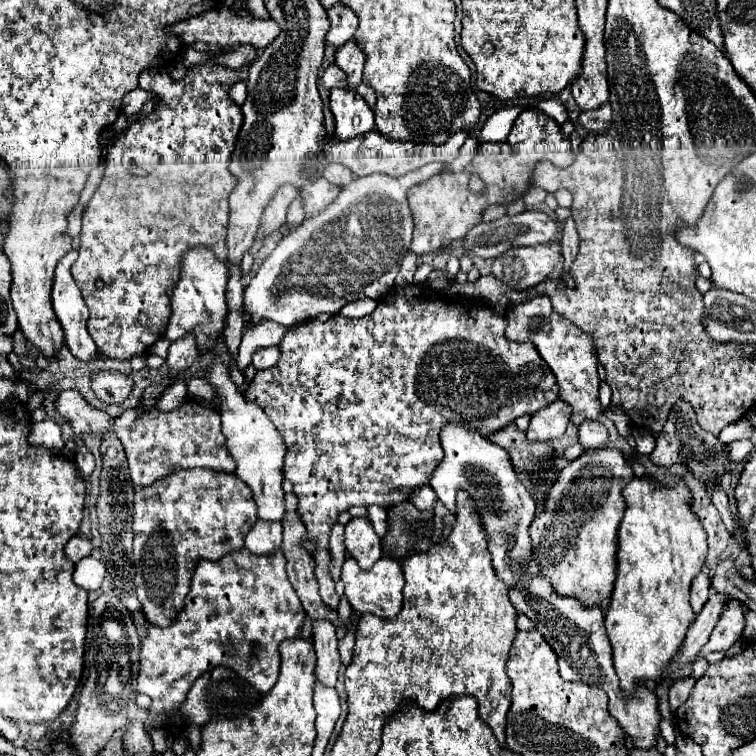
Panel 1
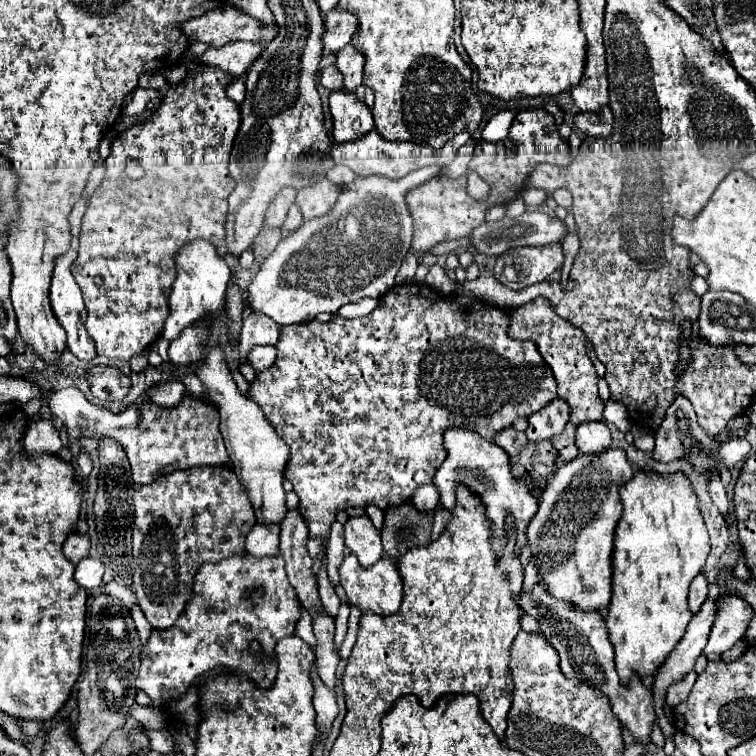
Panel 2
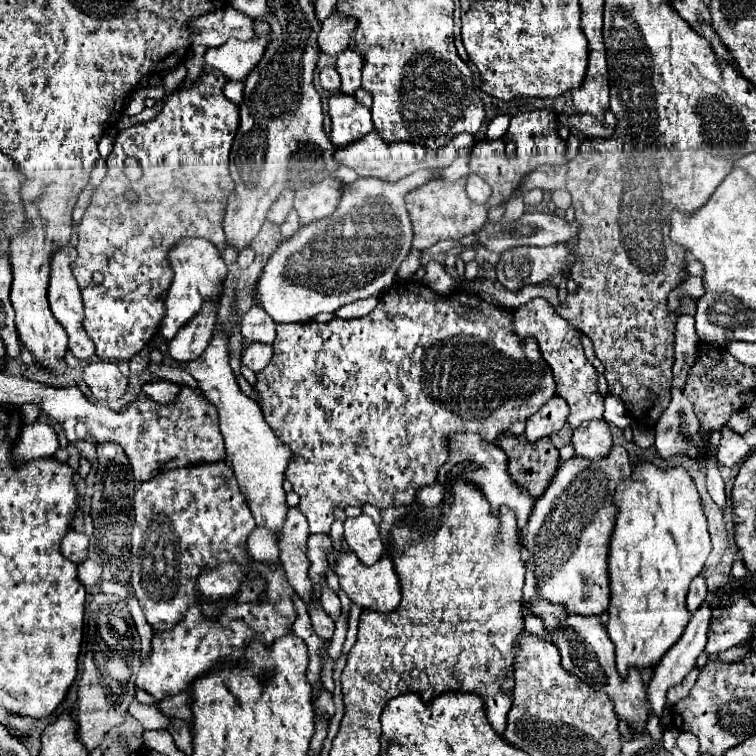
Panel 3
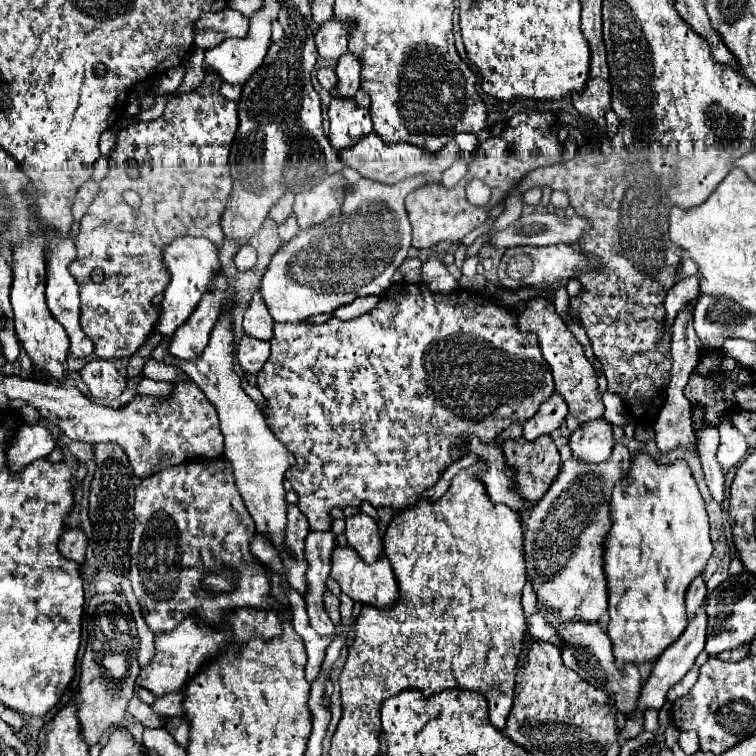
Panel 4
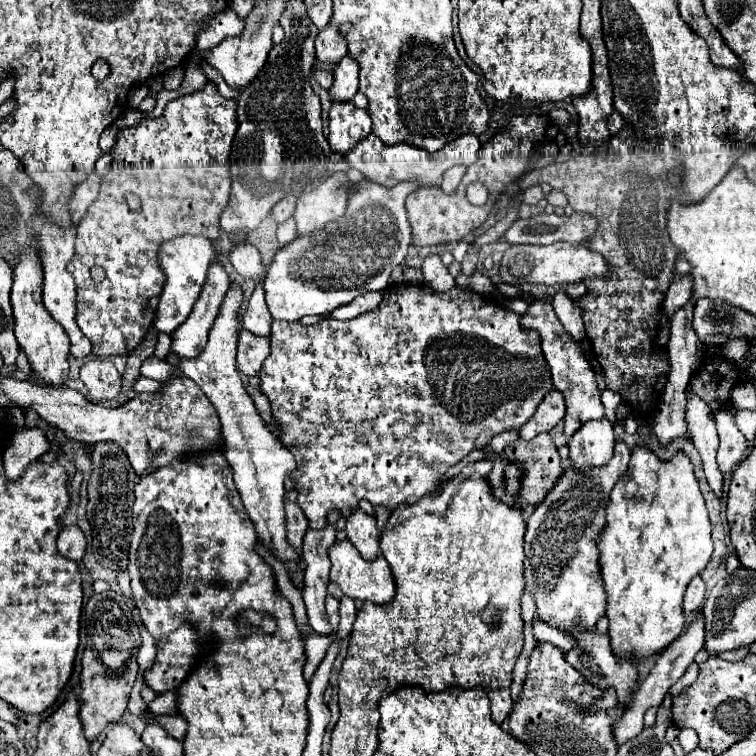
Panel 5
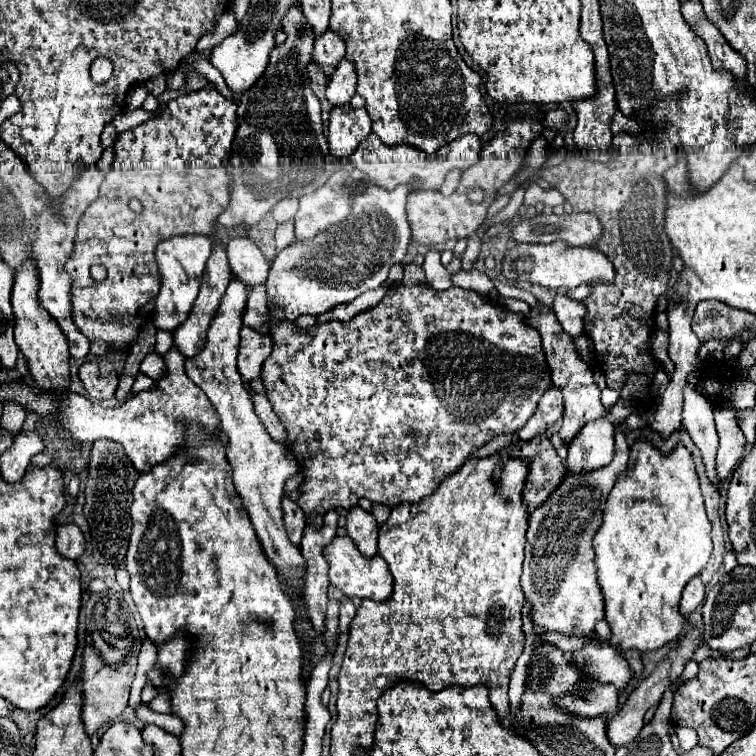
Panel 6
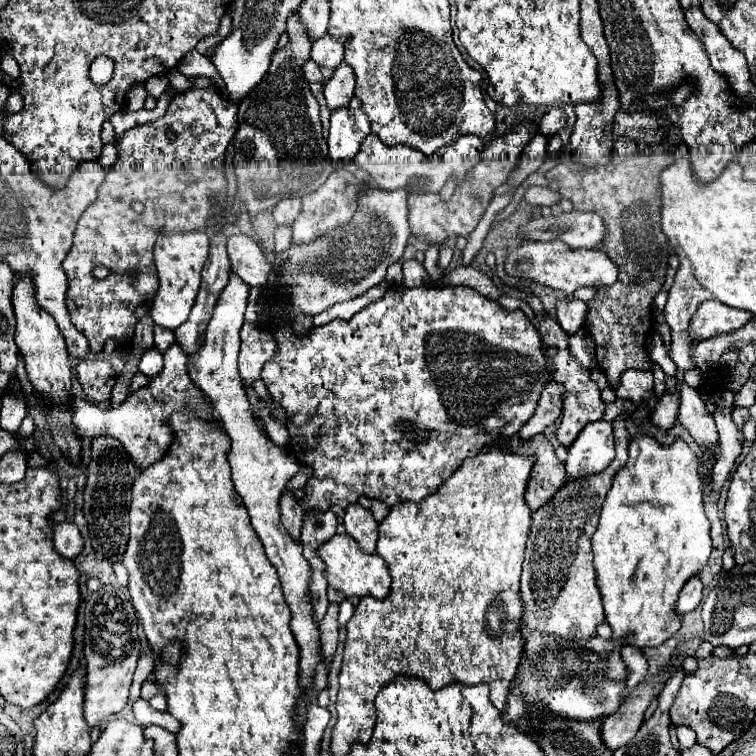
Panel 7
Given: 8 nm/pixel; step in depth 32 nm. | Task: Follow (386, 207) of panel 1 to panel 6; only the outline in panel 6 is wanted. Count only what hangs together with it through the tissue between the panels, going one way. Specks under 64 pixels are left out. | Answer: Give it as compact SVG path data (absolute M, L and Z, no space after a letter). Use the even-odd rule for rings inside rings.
M360 186L356 190L356 196L354 196L354 208L352 208L352 216L344 222L344 224L338 224L336 228L328 228L328 232L322 232L320 236L316 236L316 240L308 240L304 244L290 244L288 248L284 248L282 252L276 254L274 262L272 262L272 268L270 268L270 276L266 280L266 290L268 290L268 304L270 304L270 312L274 318L280 318L280 320L296 320L300 314L312 314L312 316L318 316L318 314L324 314L328 312L332 306L336 304L342 304L342 302L350 302L354 300L356 296L360 296L362 292L370 290L370 288L378 288L386 282L388 278L388 270L390 266L394 264L400 264L404 260L404 254L406 254L406 248L408 248L408 242L410 242L410 226L408 226L408 220L406 220L406 196L412 192L412 188L408 186L400 186L400 188L394 188L394 190L384 190L380 186Z

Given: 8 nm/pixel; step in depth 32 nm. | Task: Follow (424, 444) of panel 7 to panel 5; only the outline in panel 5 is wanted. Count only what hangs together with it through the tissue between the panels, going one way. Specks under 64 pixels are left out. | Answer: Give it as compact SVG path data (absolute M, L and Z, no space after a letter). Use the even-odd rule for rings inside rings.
M390 284L384 292L382 302L376 310L364 312L352 320L340 322L334 318L326 318L314 326L302 326L298 322L272 322L272 352L260 370L262 392L268 396L272 404L272 414L282 426L282 444L294 454L296 458L296 472L292 472L292 480L296 482L298 490L298 506L306 514L312 528L320 530L326 524L326 514L332 508L346 510L358 508L362 498L370 500L374 506L396 508L400 504L416 504L422 496L432 494L444 472L456 466L462 458L466 458L478 444L488 444L496 434L506 430L520 430L528 418L536 412L540 400L552 390L552 378L548 376L548 364L540 352L540 336L532 330L520 326L520 314L504 308L494 306L492 300L480 296L472 290L462 290L454 286L448 292L434 292L428 284L406 286L406 284Z

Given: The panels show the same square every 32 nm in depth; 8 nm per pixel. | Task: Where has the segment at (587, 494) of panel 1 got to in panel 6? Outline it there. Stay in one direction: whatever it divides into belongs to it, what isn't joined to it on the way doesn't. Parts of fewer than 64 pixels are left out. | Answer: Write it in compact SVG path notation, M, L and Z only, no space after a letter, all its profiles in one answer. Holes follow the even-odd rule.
M616 426L616 456L614 460L604 466L600 472L590 472L588 476L566 476L564 484L540 506L530 514L530 528L526 534L526 560L522 572L522 590L524 598L530 602L530 622L536 628L560 632L566 636L590 636L594 634L594 626L598 620L604 618L604 598L596 580L594 568L594 550L592 550L592 536L596 534L600 520L602 520L602 504L606 502L616 476L626 468L628 462L628 442L626 434L620 426Z

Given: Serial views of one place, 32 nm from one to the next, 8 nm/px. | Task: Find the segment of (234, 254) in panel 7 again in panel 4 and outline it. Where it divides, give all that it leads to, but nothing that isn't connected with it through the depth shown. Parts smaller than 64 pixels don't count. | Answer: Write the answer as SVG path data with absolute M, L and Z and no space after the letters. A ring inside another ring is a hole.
M242 244L234 256L234 264L236 264L236 270L240 270L240 272L252 272L258 264L256 250L250 244Z

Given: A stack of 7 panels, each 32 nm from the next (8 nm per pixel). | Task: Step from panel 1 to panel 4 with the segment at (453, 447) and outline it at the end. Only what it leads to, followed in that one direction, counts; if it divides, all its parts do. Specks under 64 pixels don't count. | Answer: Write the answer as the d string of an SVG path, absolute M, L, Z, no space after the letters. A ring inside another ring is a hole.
M470 438L470 452L480 454L480 460L484 460L490 470L480 474L480 480L484 480L484 486L488 488L488 496L494 502L502 502L516 512L524 514L524 502L518 496L516 490L510 488L510 480L506 476L506 460L500 450L496 450L492 444L482 444L478 438Z

